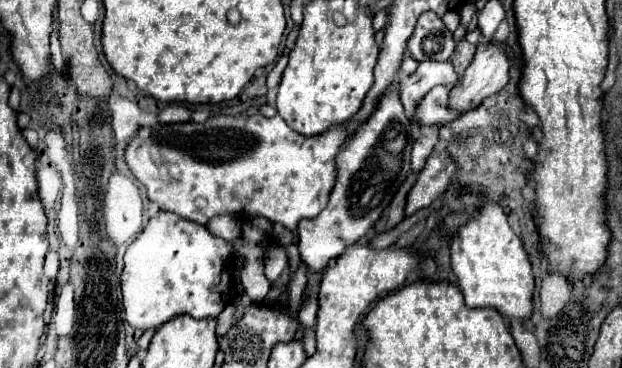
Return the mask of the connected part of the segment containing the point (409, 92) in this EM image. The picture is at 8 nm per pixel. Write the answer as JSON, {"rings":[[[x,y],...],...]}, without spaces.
{"rings":[[[428,60],[418,66],[418,70],[408,76],[406,80],[400,80],[400,98],[406,110],[406,116],[410,118],[412,126],[420,126],[414,120],[414,110],[420,106],[420,100],[436,86],[456,86],[460,82],[460,76],[456,74],[452,62],[436,62]]]}

